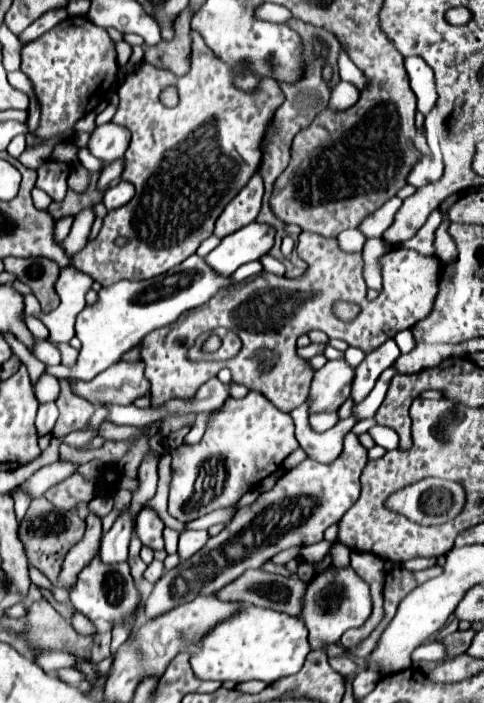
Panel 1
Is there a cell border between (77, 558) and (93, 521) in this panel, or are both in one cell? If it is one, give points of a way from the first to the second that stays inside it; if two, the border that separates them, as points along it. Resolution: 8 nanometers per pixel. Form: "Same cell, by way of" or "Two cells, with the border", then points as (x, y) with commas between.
Same cell, by way of (95, 530)

